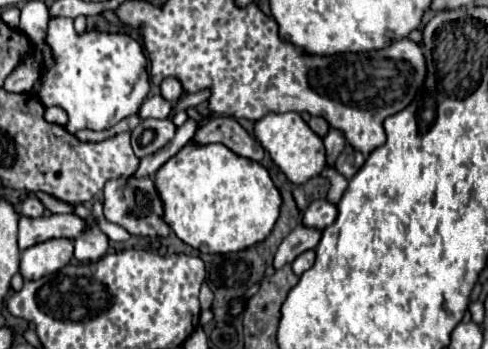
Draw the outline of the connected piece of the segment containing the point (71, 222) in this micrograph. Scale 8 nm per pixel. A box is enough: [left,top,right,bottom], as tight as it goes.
[18,214,86,250]

